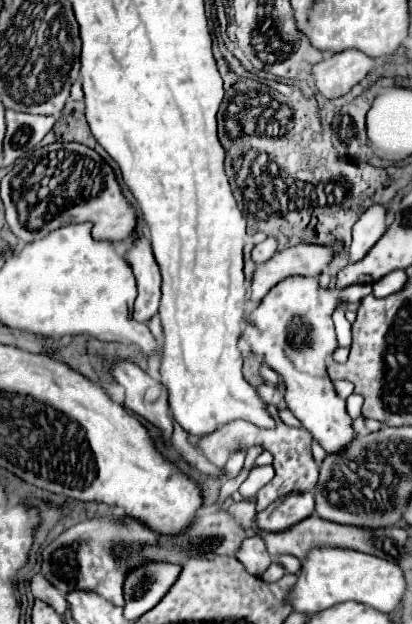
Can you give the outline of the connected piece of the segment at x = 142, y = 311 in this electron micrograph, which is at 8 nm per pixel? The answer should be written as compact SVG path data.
M140 238L128 252L128 262L134 270L137 283L137 298L134 302L132 317L138 322L148 322L158 314L160 302L160 268L154 260L150 242Z

